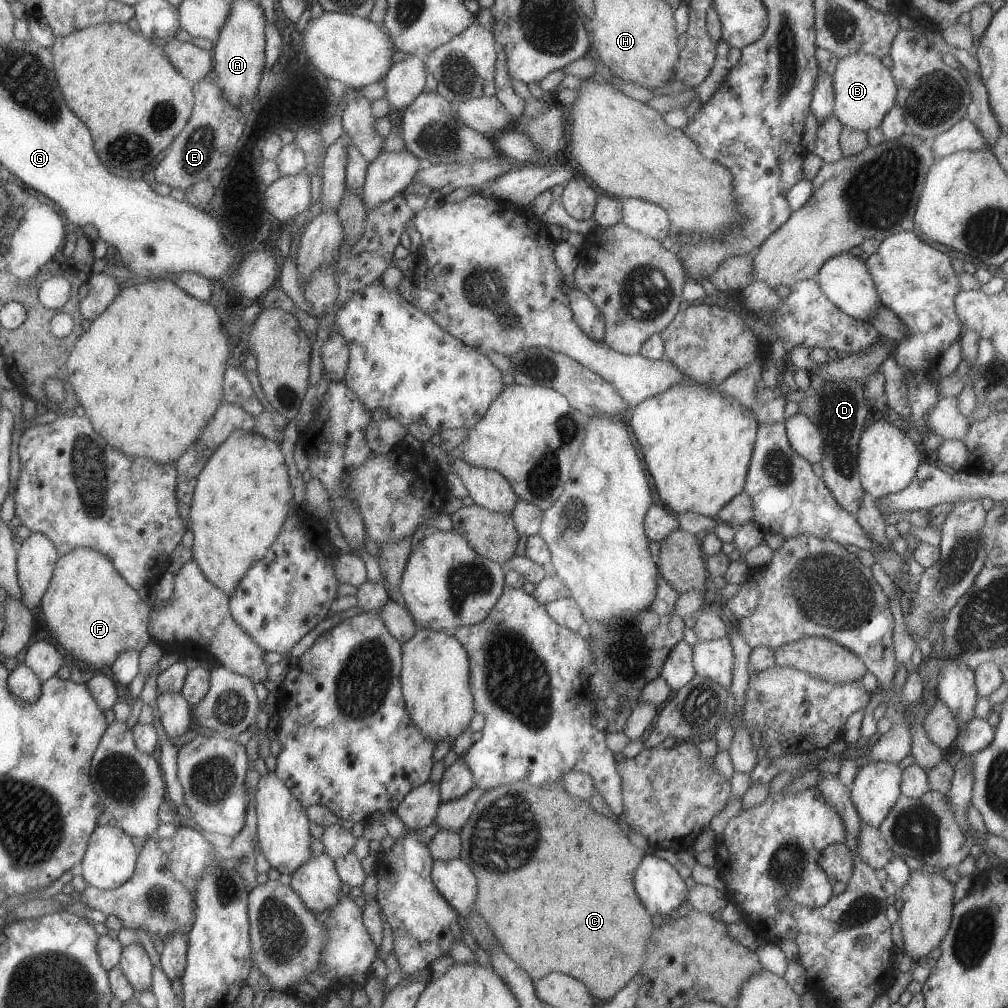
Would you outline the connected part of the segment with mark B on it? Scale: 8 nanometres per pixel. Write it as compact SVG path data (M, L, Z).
M854 52L840 58L832 79L834 114L843 126L866 132L879 128L884 116L896 105L897 85L891 70L882 64L881 59L866 52Z

